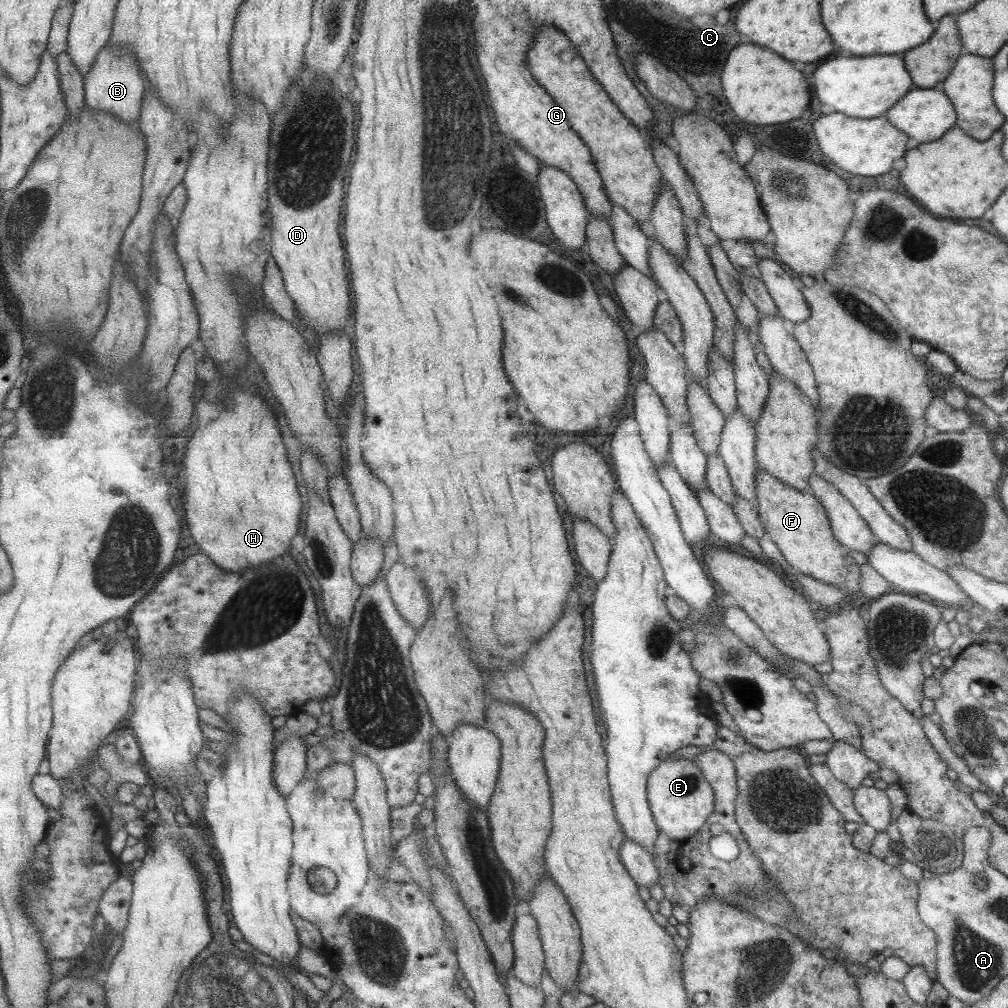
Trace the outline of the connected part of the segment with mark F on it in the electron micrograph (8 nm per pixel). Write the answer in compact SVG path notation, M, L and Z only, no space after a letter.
M759 468L754 474L753 482L756 498L753 509L758 514L767 536L775 543L792 571L809 575L811 578L826 582L825 584L837 586L846 595L859 592L859 566L847 555L848 551L844 546L839 545L839 542L833 537L828 516L822 504L809 492L797 490Z

